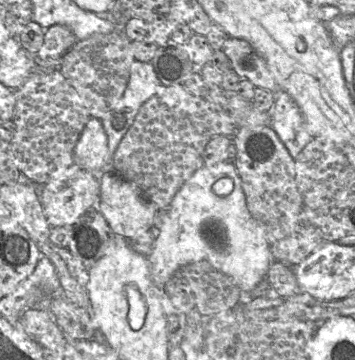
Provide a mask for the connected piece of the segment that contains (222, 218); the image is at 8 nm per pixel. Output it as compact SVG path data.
M234 163L202 165L180 187L170 206L159 211L164 211L163 224L148 261L151 278L163 292L175 271L199 261L207 261L231 277L245 295L266 278L272 254L263 228L248 210Z

